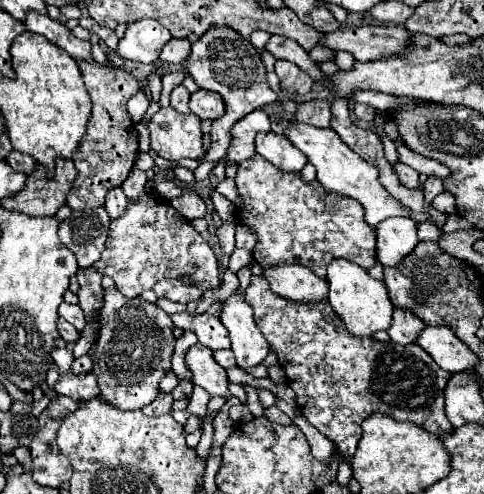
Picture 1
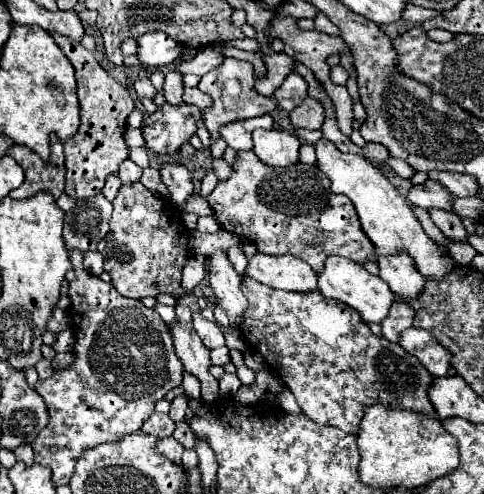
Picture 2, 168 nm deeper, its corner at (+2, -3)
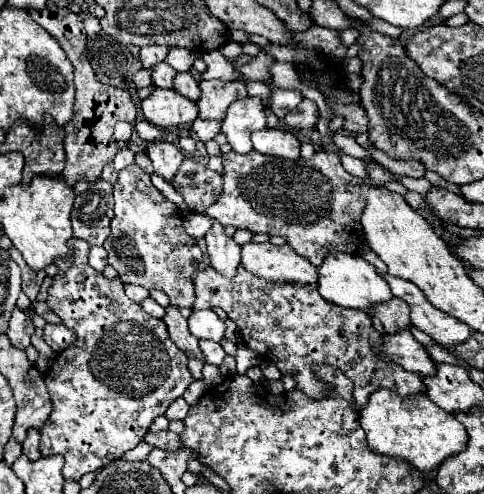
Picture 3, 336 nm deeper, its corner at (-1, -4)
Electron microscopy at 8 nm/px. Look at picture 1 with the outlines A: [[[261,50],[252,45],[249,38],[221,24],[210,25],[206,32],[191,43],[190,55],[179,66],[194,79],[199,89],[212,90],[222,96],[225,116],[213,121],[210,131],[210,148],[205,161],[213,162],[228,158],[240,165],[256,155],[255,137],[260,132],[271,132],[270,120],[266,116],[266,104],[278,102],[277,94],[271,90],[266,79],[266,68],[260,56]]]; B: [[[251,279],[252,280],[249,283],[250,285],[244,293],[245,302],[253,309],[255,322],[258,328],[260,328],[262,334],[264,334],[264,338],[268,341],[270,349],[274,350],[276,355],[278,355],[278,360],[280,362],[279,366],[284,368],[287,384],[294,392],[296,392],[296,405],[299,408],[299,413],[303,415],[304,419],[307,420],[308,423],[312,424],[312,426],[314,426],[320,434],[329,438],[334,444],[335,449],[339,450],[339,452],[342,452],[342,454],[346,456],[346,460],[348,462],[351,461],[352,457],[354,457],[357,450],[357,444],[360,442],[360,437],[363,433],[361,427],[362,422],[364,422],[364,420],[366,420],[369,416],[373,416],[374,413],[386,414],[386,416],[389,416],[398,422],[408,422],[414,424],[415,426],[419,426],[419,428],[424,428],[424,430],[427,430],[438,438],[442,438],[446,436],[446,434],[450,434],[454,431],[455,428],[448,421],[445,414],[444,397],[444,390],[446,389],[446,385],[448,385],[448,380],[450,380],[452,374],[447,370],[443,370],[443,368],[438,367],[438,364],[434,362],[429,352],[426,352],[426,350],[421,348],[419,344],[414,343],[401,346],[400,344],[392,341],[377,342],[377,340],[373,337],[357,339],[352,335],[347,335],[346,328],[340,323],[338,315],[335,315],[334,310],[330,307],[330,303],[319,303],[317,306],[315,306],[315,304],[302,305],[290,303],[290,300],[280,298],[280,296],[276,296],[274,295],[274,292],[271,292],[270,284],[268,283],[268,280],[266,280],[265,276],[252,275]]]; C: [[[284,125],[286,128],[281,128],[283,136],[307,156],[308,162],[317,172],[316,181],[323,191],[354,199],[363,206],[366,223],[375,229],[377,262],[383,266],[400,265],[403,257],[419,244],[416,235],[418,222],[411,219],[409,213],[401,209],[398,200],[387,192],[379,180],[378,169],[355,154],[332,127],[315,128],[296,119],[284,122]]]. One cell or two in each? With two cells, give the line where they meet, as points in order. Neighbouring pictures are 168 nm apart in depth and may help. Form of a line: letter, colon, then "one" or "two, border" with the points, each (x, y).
A: two, border (265, 108), (257, 108), (250, 111), (231, 127), (232, 142), (226, 152), (227, 157)
B: one
C: two, border (409, 216), (399, 214), (386, 216), (375, 229)

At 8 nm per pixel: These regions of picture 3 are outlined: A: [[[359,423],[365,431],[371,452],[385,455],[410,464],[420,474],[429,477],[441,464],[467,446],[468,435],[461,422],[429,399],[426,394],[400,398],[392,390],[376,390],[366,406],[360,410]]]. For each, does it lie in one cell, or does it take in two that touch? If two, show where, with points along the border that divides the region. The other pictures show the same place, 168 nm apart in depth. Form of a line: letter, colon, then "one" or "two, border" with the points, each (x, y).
A: one

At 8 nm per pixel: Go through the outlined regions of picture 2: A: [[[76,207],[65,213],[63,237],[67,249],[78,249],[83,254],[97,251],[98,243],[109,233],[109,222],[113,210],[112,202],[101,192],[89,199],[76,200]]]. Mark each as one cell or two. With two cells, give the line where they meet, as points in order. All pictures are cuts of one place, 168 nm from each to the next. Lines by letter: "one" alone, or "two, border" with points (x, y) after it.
A: one

